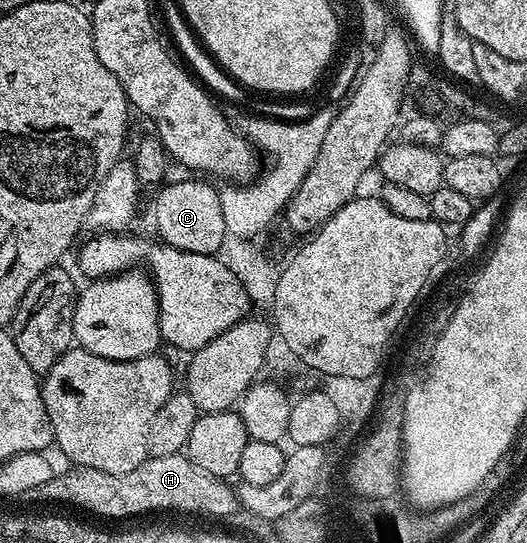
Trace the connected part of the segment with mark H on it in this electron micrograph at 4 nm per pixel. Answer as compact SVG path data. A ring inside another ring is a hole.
M187 454L179 455L152 455L144 460L142 465L138 465L138 469L130 469L130 473L102 473L102 469L90 469L89 467L73 466L72 471L68 471L65 475L57 474L49 483L43 483L38 488L38 495L44 499L57 499L60 503L69 503L72 507L81 507L84 511L93 511L96 515L105 515L108 519L128 519L131 515L144 515L147 511L189 511L192 515L213 515L216 519L224 519L227 515L232 515L238 511L236 493L233 484L228 479L219 479L214 477L214 473L206 473L206 469L202 469L199 465L194 465L194 461L188 459Z

